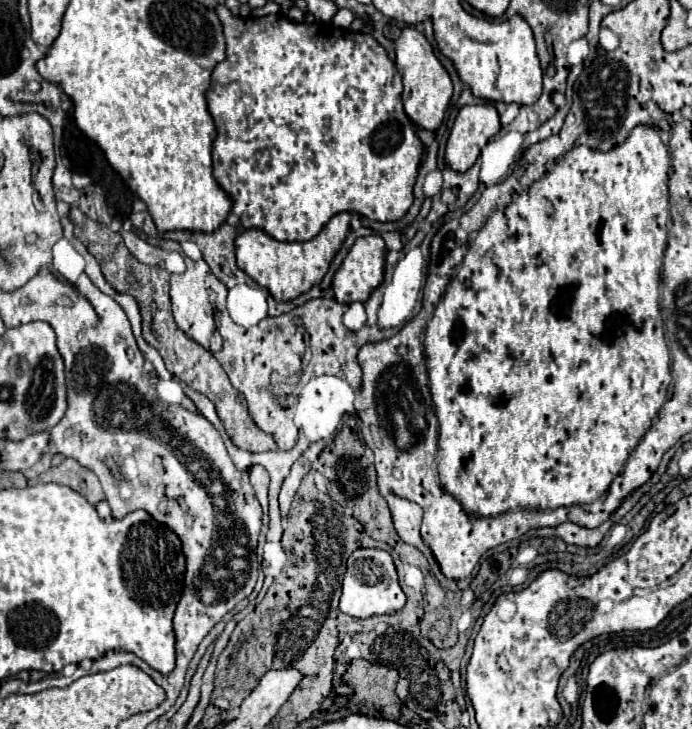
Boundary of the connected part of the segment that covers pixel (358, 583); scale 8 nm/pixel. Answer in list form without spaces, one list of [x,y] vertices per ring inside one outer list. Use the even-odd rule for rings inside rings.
[[[358,548],[348,558],[348,570],[342,582],[340,610],[354,618],[370,618],[376,614],[388,614],[390,610],[402,608],[406,604],[406,596],[398,584],[396,566],[392,556],[380,548]]]

